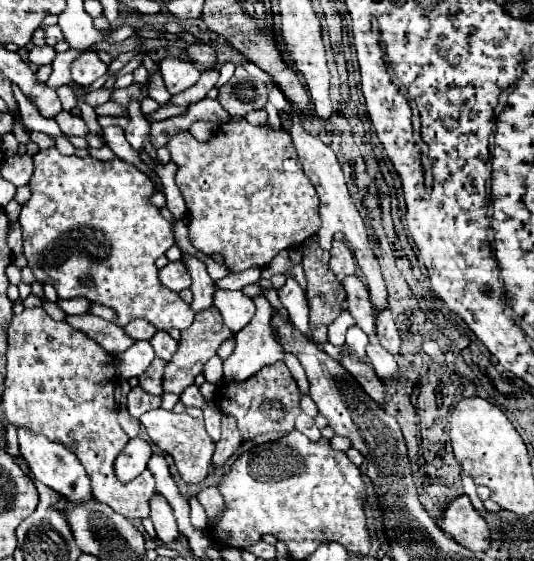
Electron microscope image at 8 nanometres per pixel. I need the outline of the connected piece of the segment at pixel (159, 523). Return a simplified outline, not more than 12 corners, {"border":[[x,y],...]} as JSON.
{"border":[[159,495],[151,499],[157,539],[171,545],[179,539],[173,511]]}

